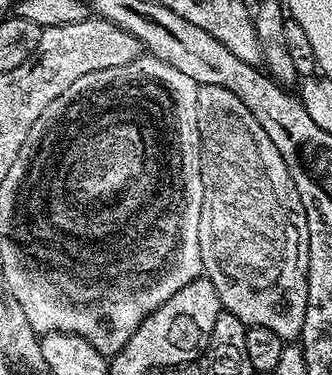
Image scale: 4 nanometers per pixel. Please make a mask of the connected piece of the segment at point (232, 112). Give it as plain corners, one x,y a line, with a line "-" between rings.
204,84
197,94
197,130
201,130
201,186
205,190
204,196
201,197
201,218
197,222
197,242
201,246
201,258
198,263
201,265
202,275
209,282
213,282
213,290
217,290
217,298
221,305
222,311
229,314
237,314
237,318
241,318
241,322
250,327
265,327
267,330
273,330
273,333
279,335
285,342
291,342
294,338
302,337
303,327
305,326
305,310
309,302
309,226
305,222
305,206
301,206
301,197
297,194
297,186
293,186
293,178
289,174
289,166
285,166
285,158
281,158
281,150
277,150
277,146
273,146
273,141
269,139
269,134
265,134
265,130
261,130
257,118
253,118
253,114
249,114
249,106
245,106
245,102
241,102
241,98
237,98
237,94
233,94
233,90
225,90
225,86
213,86
212,84

